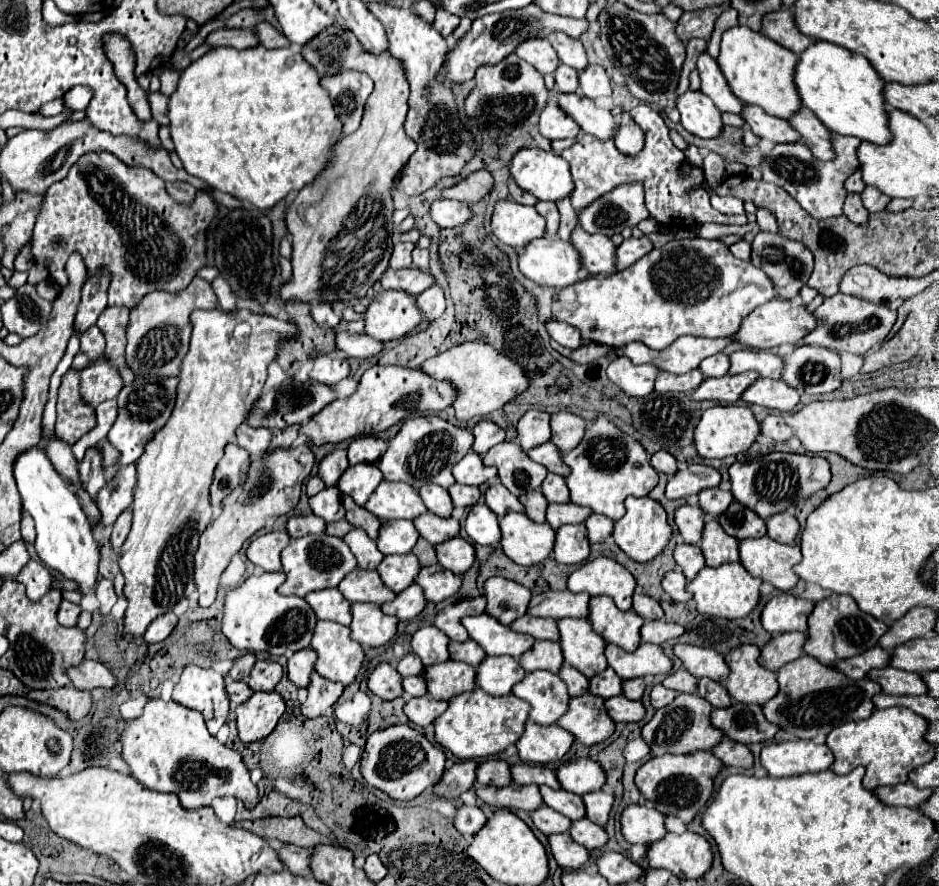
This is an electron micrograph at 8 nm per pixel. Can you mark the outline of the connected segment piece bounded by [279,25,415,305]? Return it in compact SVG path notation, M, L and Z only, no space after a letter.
M337 25L321 33L317 41L305 45L303 57L317 69L319 75L331 73L333 69L341 67L353 67L357 71L365 71L375 81L375 89L365 103L361 127L355 131L355 135L347 135L341 139L341 143L333 153L331 165L325 169L319 181L299 191L295 201L285 211L287 231L293 237L293 253L291 253L293 275L287 283L281 285L279 297L283 301L301 301L301 303L321 301L333 305L335 301L351 301L355 297L367 297L369 289L373 289L373 285L381 279L381 275L389 267L389 257L393 251L393 209L395 209L391 187L399 171L415 153L415 143L405 135L403 129L409 107L407 105L409 85L405 83L405 77L401 77L401 67L393 61L391 53L381 53L381 57L365 53L355 35L339 29Z

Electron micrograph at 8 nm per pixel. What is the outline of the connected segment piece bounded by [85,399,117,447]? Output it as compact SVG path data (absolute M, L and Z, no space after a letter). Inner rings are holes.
M115 399L103 401L103 403L97 405L97 427L95 427L89 435L85 435L91 447L93 447L97 441L101 441L101 439L107 437L107 433L109 433L109 429L113 427L115 419L117 419L117 401L115 401Z

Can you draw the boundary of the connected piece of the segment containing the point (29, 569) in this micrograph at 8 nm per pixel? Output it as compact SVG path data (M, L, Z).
M29 561L15 575L15 579L27 585L27 597L31 601L39 601L51 589L51 583L53 583L53 577L51 577L49 569L41 563L37 563L37 561Z

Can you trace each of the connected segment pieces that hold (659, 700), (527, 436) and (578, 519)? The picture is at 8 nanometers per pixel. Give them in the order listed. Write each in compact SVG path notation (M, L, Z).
M655 685L653 689L651 689L651 705L655 707L655 709L661 709L661 707L665 707L665 705L669 705L673 699L675 699L675 691L673 689L665 689L663 685Z
M527 411L517 425L517 443L523 447L523 451L529 451L541 443L547 443L551 439L549 429L549 413L545 411Z
M551 503L547 507L549 511L549 525L553 529L559 529L565 523L583 523L585 517L589 517L593 511L589 507L579 507L579 505L559 505L559 503Z

